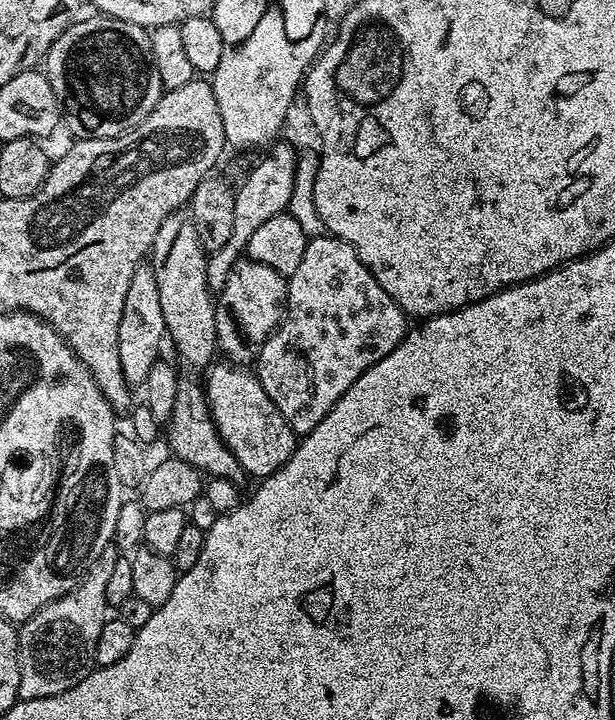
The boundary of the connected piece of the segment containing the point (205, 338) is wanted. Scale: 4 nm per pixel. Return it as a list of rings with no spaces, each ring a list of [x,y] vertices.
[[[173,214],[167,216],[163,222],[158,226],[158,234],[154,234],[154,242],[152,243],[152,251],[150,253],[150,263],[152,269],[154,270],[154,282],[158,282],[158,299],[162,301],[162,318],[164,319],[164,330],[167,339],[172,340],[172,344],[176,347],[176,352],[180,355],[179,363],[185,364],[188,368],[201,368],[201,370],[207,369],[209,365],[213,363],[214,357],[212,355],[216,352],[216,308],[218,312],[218,304],[214,299],[214,293],[212,292],[210,286],[207,285],[207,260],[209,258],[209,253],[204,251],[204,247],[200,242],[198,242],[198,230],[194,230],[191,219],[184,214]]]

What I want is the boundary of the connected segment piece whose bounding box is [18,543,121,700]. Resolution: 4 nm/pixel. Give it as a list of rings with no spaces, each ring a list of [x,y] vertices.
[[[115,544],[105,546],[102,554],[98,554],[96,561],[81,576],[75,588],[62,598],[42,606],[38,614],[19,625],[19,699],[33,700],[62,694],[92,671],[96,664],[98,634],[102,634],[102,626],[110,616],[110,606],[106,602],[106,586],[114,575],[114,562],[118,562],[120,555]]]

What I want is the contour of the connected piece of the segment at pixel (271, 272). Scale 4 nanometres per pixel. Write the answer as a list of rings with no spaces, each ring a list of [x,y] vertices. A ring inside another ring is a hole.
[[[241,258],[230,270],[225,286],[218,293],[219,303],[228,311],[236,328],[253,346],[259,346],[280,327],[288,303],[288,282],[278,270],[257,260]]]

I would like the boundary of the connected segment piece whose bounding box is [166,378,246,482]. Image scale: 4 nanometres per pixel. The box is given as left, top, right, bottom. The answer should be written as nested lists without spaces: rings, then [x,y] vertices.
[[[181,379],[166,428],[168,428],[168,444],[172,447],[171,455],[175,459],[192,464],[195,468],[207,473],[209,477],[221,476],[237,482],[243,481],[242,478],[245,479],[246,473],[243,466],[221,440],[216,423],[212,421],[212,412],[208,409],[206,388],[201,381],[199,384],[196,380]]]

